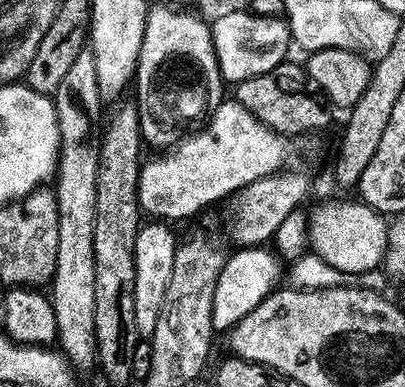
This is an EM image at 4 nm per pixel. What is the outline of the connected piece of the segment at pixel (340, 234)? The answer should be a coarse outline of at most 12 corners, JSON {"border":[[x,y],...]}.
{"border":[[360,200],[308,211],[312,253],[345,276],[385,260],[389,222]]}

